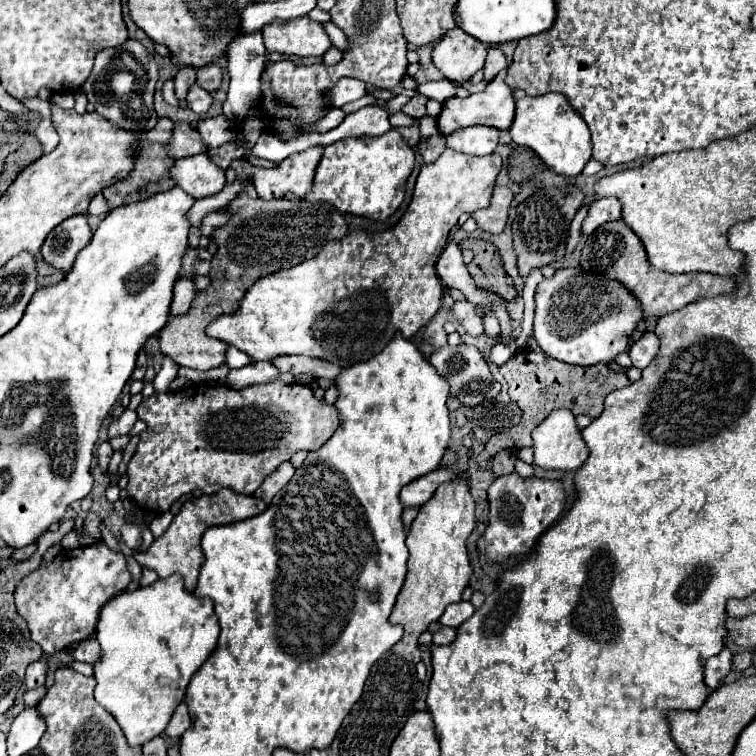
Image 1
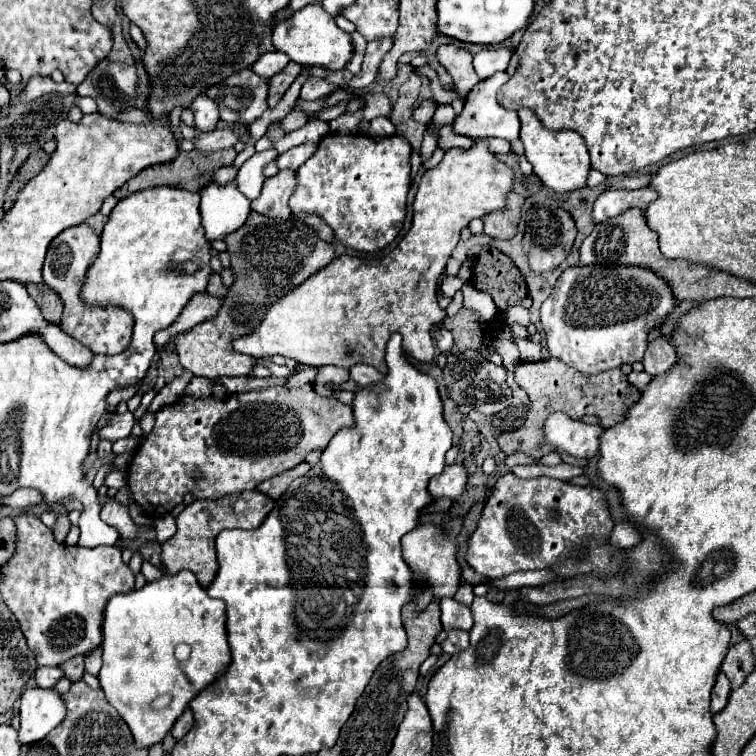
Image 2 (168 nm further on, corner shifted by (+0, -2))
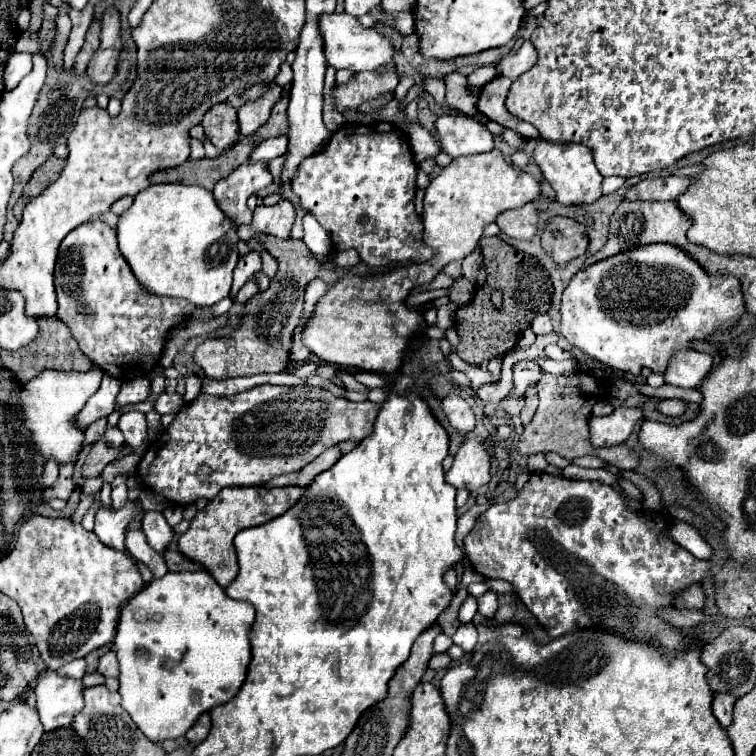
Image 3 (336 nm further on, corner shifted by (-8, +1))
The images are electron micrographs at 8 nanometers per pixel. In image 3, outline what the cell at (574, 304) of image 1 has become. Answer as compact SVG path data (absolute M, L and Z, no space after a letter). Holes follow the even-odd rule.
M650 244L644 248L634 248L632 252L620 252L612 258L606 258L602 262L596 262L580 272L574 274L574 278L570 280L570 284L566 286L564 294L562 294L562 306L560 306L560 336L564 336L570 344L578 346L584 354L596 358L602 364L608 364L612 368L624 370L624 372L632 372L632 374L640 374L642 368L650 368L652 372L664 372L668 358L674 350L678 348L690 348L688 342L692 338L704 340L706 336L714 334L716 330L724 330L724 328L732 328L734 322L740 318L740 314L744 312L744 300L742 300L742 292L740 292L740 282L734 276L708 276L704 272L704 268L700 268L690 256L686 256L686 252L680 252L678 248L672 248L670 244Z

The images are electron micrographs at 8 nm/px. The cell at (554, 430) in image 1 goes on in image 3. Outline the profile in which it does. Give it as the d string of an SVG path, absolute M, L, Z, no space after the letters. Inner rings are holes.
M614 408L612 414L596 418L592 416L590 420L590 444L596 448L602 446L616 446L622 444L634 430L636 422L640 420L640 410L638 408Z

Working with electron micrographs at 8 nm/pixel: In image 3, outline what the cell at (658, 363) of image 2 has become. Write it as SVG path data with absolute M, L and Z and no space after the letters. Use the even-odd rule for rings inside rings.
M676 350L668 362L668 368L664 372L666 384L674 384L680 388L696 388L704 374L712 368L712 356L698 352L698 350Z

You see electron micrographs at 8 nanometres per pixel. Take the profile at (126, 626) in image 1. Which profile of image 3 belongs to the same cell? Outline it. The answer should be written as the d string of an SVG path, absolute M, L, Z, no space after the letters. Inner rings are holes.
M206 570L168 572L166 576L146 584L142 592L132 596L120 608L118 630L112 644L120 662L118 692L122 696L122 708L148 740L162 742L166 738L184 736L202 712L228 702L240 690L250 664L248 630L252 620L254 608L248 602L228 598L224 588L216 584Z

